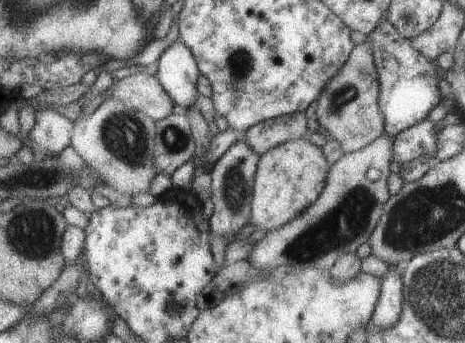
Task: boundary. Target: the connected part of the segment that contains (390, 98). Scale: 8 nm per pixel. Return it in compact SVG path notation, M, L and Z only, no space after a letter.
M383 18L372 31L370 37L373 44L373 57L380 85L379 107L385 120L385 135L389 139L394 139L398 133L427 119L430 112L440 104L442 101L441 92L438 87L440 79L436 67L428 59L425 59L420 51L416 51L414 47L411 47L411 41L402 37L400 33L397 33L394 25L388 19Z

